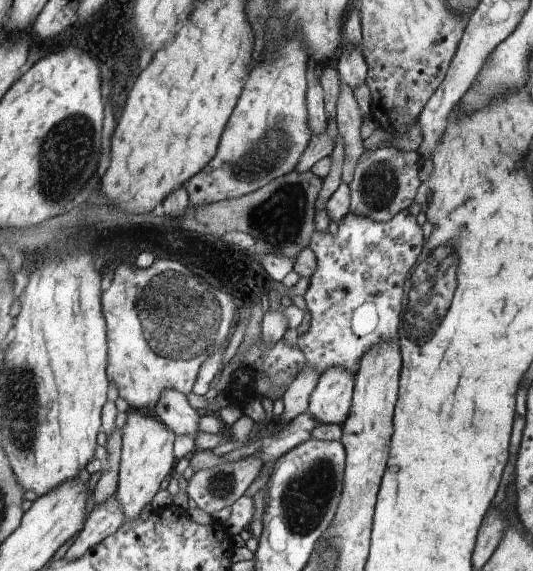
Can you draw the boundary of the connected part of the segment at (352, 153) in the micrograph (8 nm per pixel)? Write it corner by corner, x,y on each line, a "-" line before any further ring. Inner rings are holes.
344,85
338,99
338,113
335,115
339,133
346,143
346,162
344,163
345,182
354,180
357,159
365,153
363,137
361,137
361,123
365,114
359,105
356,92
352,87

